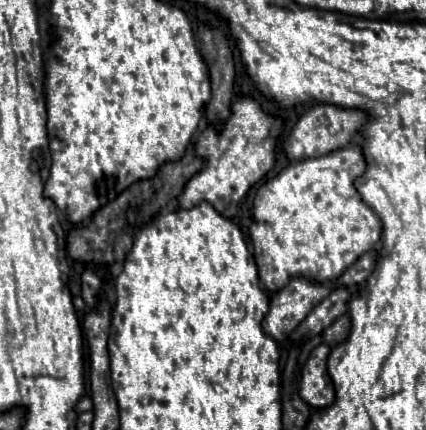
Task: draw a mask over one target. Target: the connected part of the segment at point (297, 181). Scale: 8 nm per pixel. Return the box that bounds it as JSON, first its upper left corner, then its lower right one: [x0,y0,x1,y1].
[251,143,381,291]

